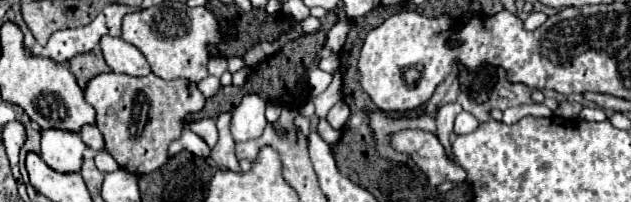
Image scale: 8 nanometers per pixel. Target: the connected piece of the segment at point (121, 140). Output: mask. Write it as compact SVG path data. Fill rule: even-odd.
M101 73L89 81L85 101L97 111L97 127L105 137L109 155L121 169L145 175L169 159L169 145L181 135L183 119L205 105L203 93L191 81L161 81L159 77L129 77L123 73Z

